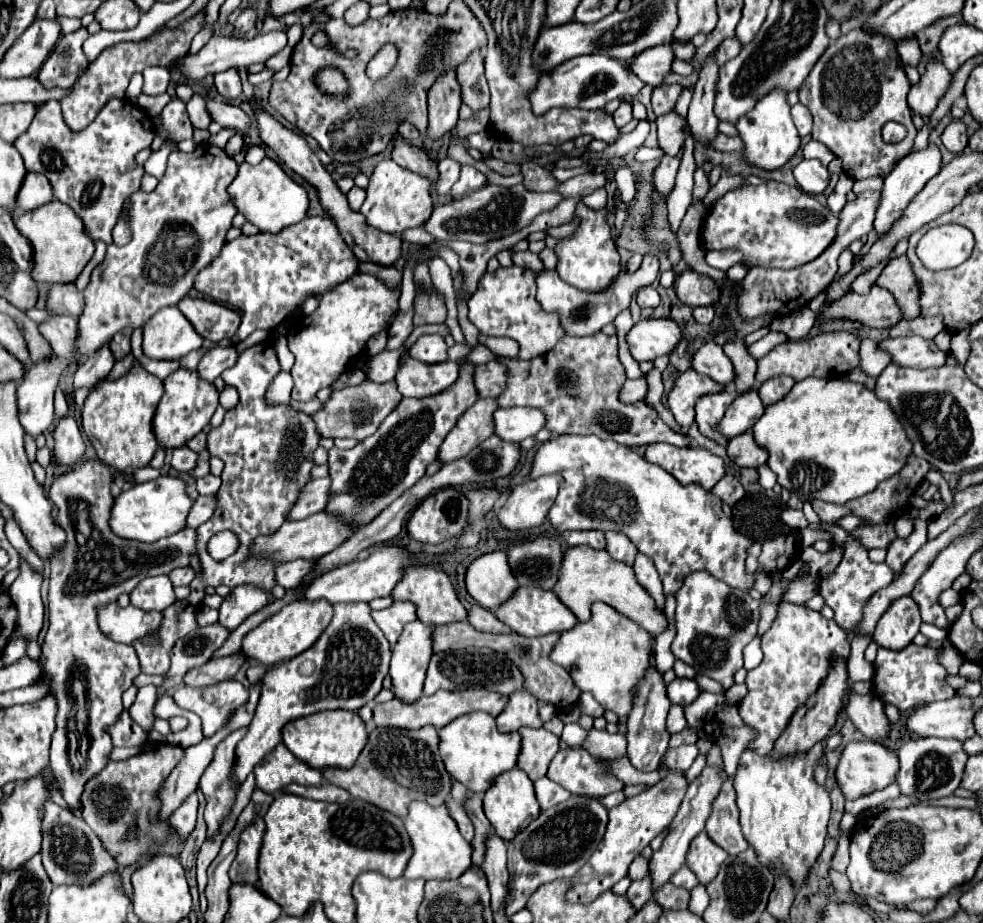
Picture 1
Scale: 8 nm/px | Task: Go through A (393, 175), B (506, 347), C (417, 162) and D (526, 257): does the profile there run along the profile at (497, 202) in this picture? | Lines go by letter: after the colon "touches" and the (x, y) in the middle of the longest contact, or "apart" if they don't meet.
A: touches (428, 216)
B: apart
C: apart
D: apart

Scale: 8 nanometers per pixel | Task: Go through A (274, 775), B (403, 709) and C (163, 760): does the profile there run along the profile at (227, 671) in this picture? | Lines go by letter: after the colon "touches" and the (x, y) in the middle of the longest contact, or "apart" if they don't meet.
A: apart
B: apart
C: apart

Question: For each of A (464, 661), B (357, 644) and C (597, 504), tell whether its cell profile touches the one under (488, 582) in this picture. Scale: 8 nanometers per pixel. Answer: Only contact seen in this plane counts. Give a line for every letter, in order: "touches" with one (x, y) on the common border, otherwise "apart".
A: apart
B: apart
C: apart

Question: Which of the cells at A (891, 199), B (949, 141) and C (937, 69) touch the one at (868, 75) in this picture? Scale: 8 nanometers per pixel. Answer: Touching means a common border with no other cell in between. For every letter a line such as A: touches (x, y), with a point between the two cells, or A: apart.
A: touches (895, 166)
B: apart
C: touches (907, 101)

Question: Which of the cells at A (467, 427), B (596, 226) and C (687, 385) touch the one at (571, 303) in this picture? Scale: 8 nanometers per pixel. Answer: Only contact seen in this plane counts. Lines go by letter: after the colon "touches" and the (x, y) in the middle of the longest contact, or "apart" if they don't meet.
A: apart
B: touches (582, 288)
C: apart

